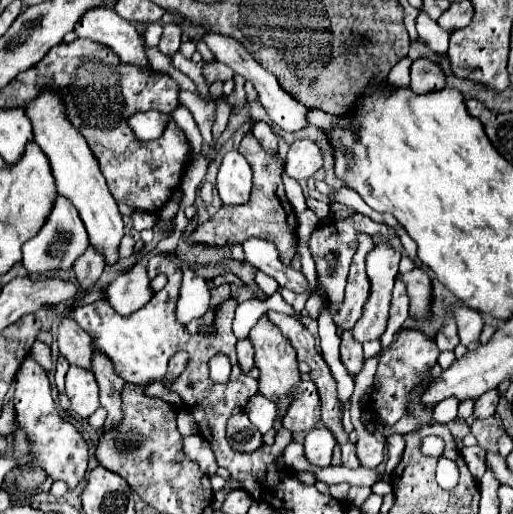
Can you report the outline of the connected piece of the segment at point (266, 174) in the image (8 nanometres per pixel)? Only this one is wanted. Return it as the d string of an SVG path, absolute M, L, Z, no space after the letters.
M244 135L240 153L248 159L252 171L254 171L254 187L250 201L244 205L224 205L220 211L202 225L196 227L196 231L190 235L188 243L194 245L206 245L206 247L232 247L242 245L244 239L258 237L268 239L276 245L280 261L290 263L296 255L296 215L292 211L288 197L286 196L282 179L280 179L280 163L266 155L266 151L260 147L260 143L254 139L254 135Z

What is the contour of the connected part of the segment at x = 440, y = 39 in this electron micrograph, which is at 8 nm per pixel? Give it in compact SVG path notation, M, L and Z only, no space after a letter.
M421 9L416 19L416 29L419 37L433 52L447 52L450 34L443 31L438 23L433 21L427 13Z

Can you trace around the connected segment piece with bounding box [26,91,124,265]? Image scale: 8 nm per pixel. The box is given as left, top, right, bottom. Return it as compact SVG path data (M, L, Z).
M54 91L40 93L32 103L28 103L26 115L32 121L36 145L44 151L44 155L50 161L50 169L52 169L52 175L56 179L58 193L68 197L72 201L72 205L78 209L80 217L86 225L90 245L94 247L94 251L104 257L106 265L116 265L120 259L118 247L120 247L120 241L124 237L122 215L120 215L118 205L116 205L116 201L114 201L114 197L106 185L104 175L100 173L98 161L92 155L86 139L80 135L80 131L64 115L64 103L62 103L60 95L56 95Z

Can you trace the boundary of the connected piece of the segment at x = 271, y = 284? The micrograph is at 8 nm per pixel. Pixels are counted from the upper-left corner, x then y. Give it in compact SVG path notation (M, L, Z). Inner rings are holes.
M258 270L255 276L255 281L260 289L267 295L271 296L278 290L278 283L274 278L266 275L262 271Z

